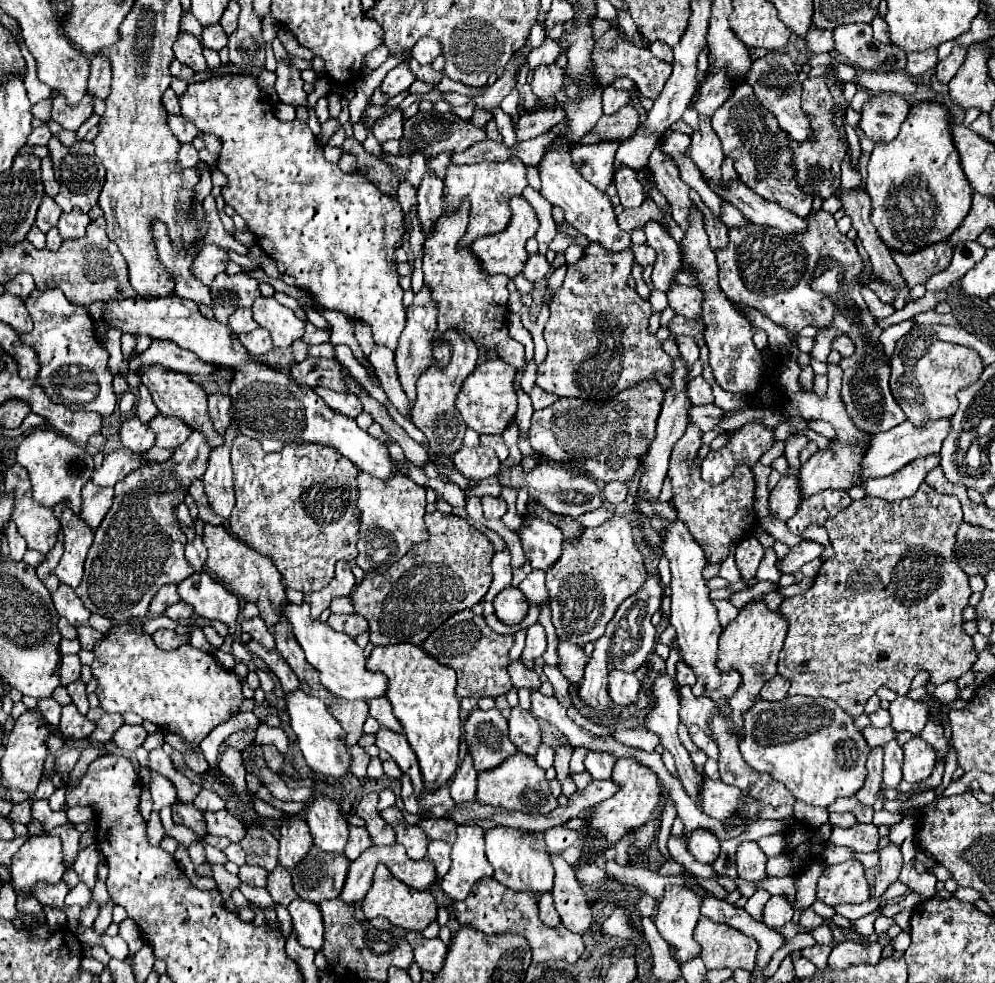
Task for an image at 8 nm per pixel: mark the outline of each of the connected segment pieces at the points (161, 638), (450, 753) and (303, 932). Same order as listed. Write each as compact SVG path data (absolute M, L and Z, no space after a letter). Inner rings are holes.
M159 629L157 633L153 633L153 639L163 651L173 651L173 649L189 643L187 633L177 633L177 631L169 631L169 629Z
M405 643L375 647L367 659L367 669L373 673L383 673L387 677L389 685L387 685L385 697L391 701L393 715L403 725L405 737L417 755L419 769L421 769L421 775L425 781L425 789L429 789L429 791L439 789L441 785L445 785L453 777L457 763L459 763L461 719L459 719L459 699L455 695L453 669L437 665L437 661L433 661L433 657L425 657L425 653L421 653L421 647L413 647L413 645L405 645Z
M295 899L287 909L293 917L293 927L297 931L299 943L319 951L323 947L323 919L319 907L311 901Z

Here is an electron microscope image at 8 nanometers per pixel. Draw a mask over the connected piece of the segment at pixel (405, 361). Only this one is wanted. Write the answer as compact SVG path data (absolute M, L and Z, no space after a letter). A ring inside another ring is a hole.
M423 287L413 303L407 307L407 325L399 337L397 349L395 349L395 365L397 365L397 375L399 375L399 383L409 399L409 403L415 401L415 383L421 377L423 371L429 369L429 365L433 363L433 355L431 355L431 347L433 347L433 333L437 327L437 313L435 313L435 305L431 301L431 293L429 287Z

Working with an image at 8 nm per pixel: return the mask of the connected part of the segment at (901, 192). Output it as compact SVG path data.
M917 101L911 105L907 119L901 123L901 131L893 141L877 141L869 159L867 193L873 201L871 221L877 227L879 237L889 249L901 253L915 253L925 245L945 241L965 219L971 207L971 185L961 169L959 151L953 143L951 115L949 109L939 101Z

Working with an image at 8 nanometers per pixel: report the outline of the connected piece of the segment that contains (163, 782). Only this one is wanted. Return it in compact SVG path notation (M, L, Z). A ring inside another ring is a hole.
M151 769L150 772L149 791L153 795L153 811L161 811L165 805L173 805L173 801L177 801L175 787L167 777Z

